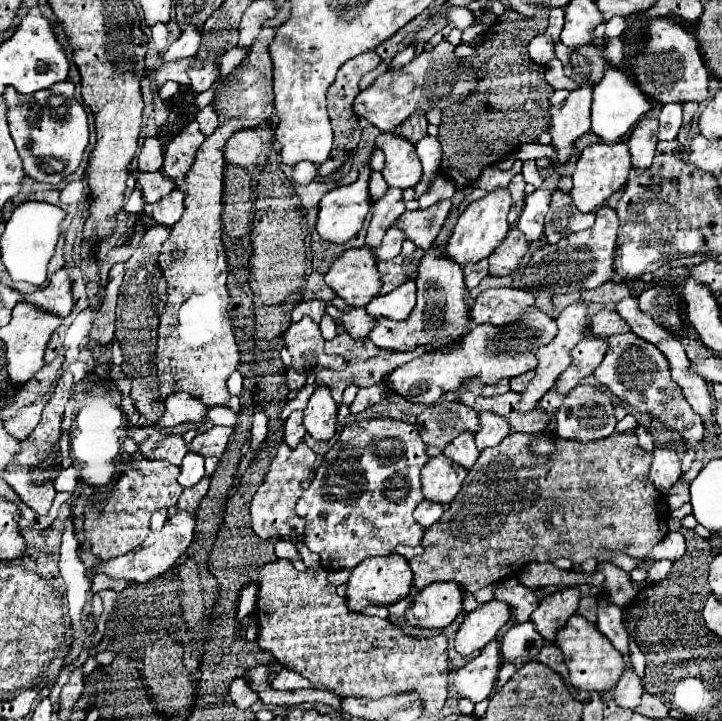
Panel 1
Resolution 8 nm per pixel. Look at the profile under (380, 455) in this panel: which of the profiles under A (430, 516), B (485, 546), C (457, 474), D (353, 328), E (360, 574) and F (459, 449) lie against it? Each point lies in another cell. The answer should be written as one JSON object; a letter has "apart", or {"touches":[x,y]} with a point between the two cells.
{"A":{"touches":[413,515]},"B":{"touches":[423,536]},"C":{"touches":[420,478]},"D":"apart","E":{"touches":[369,557]},"F":"apart"}

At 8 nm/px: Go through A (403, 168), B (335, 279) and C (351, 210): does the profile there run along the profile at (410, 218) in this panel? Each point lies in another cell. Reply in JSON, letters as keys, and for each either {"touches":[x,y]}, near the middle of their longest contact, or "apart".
{"A":"apart","B":"apart","C":"apart"}

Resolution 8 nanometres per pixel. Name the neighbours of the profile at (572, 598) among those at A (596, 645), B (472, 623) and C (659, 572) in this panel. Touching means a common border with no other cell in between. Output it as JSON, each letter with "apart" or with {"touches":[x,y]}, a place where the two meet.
{"A":{"touches":[563,626]},"B":"apart","C":"apart"}

